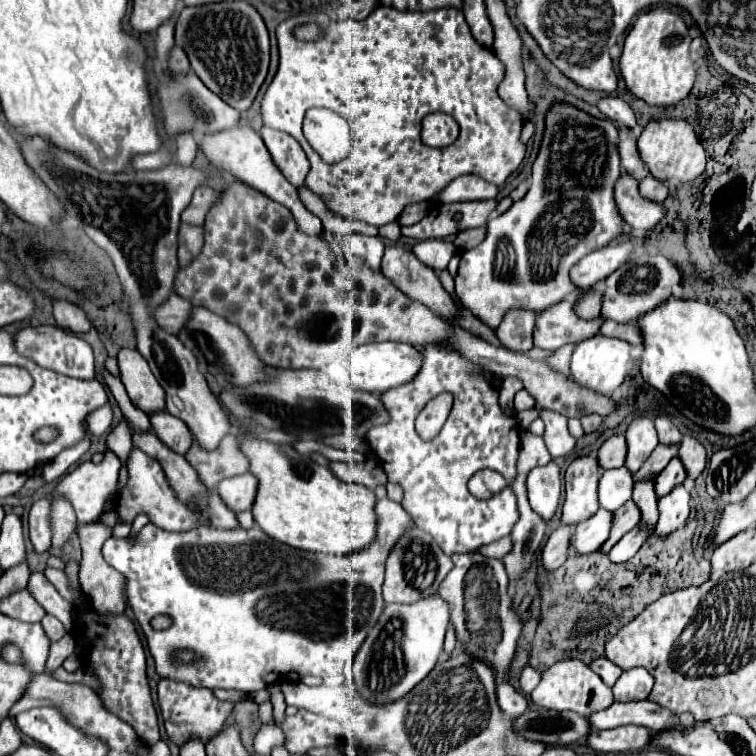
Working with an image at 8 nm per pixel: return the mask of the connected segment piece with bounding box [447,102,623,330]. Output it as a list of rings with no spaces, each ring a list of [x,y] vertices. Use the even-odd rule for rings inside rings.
[[[553,102],[551,108],[547,110],[547,116],[545,116],[545,134],[543,134],[543,140],[541,140],[541,146],[539,146],[539,154],[537,154],[537,158],[533,162],[531,173],[533,173],[533,176],[531,176],[531,186],[529,186],[527,194],[519,202],[513,202],[507,212],[503,212],[501,216],[489,220],[489,224],[487,224],[487,236],[485,236],[485,240],[477,248],[467,250],[467,252],[457,252],[451,258],[449,266],[447,266],[449,274],[455,280],[455,290],[457,290],[457,296],[461,298],[461,302],[473,312],[475,318],[479,318],[483,324],[492,330],[495,330],[499,326],[499,322],[501,322],[501,318],[503,318],[503,314],[505,314],[507,308],[531,308],[531,310],[539,312],[539,310],[545,310],[547,306],[557,304],[559,300],[563,300],[569,292],[575,290],[575,286],[569,286],[569,274],[567,272],[571,270],[571,266],[581,256],[607,246],[617,234],[623,232],[623,220],[621,220],[621,216],[619,216],[619,212],[615,208],[615,202],[613,202],[613,184],[617,182],[617,178],[621,174],[619,152],[617,152],[617,126],[613,122],[599,120],[599,118],[595,118],[595,116],[579,110],[573,104]],[[565,242],[573,242],[575,248],[573,250],[565,250]]]

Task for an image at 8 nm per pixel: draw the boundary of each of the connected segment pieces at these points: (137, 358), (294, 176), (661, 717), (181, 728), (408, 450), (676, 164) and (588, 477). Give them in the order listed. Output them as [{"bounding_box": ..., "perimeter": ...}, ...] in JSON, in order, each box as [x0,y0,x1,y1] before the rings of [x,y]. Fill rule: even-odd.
[{"bounding_box":[117,348,165,414],"perimeter":[[[123,348],[117,356],[117,362],[121,368],[121,382],[125,384],[131,402],[147,414],[163,410],[165,392],[161,390],[161,384],[149,370],[145,358],[137,350]]]},{"bounding_box":[261,128,309,188],"perimeter":[[[261,128],[261,136],[273,156],[273,162],[277,168],[283,172],[283,176],[297,188],[305,186],[305,176],[309,172],[309,160],[301,148],[301,144],[281,132],[281,130],[271,130],[271,128]]]},{"bounding_box":[587,700,677,732],"perimeter":[[[641,700],[641,702],[613,702],[609,708],[597,712],[597,714],[589,714],[587,716],[591,728],[615,728],[615,726],[625,726],[625,724],[637,724],[637,726],[645,726],[653,732],[671,728],[677,724],[675,716],[657,706],[655,702],[649,700]]]},{"bounding_box":[157,680,233,746],"perimeter":[[[159,680],[157,694],[159,694],[159,706],[161,706],[167,734],[179,746],[191,736],[199,736],[203,742],[213,738],[221,730],[225,718],[231,712],[231,706],[233,706],[231,702],[217,700],[209,688],[191,686],[187,682],[177,682],[177,680]]]},{"bounding_box":[365,346,519,556],"perimeter":[[[427,346],[421,354],[423,364],[413,382],[381,392],[381,404],[389,410],[389,422],[373,426],[365,438],[387,480],[403,488],[401,504],[413,514],[415,526],[431,534],[449,556],[475,552],[485,544],[509,536],[517,524],[517,496],[511,484],[517,478],[519,424],[513,414],[501,408],[499,392],[485,380],[485,370],[477,370],[473,362],[465,362],[449,346]],[[441,392],[453,394],[453,410],[439,436],[425,442],[417,436],[413,422],[425,402]],[[481,468],[497,470],[507,480],[507,488],[489,500],[477,500],[467,490],[467,480]]]},{"bounding_box":[639,120,705,182],"perimeter":[[[657,120],[649,122],[639,136],[639,154],[649,174],[661,182],[693,182],[705,172],[705,150],[693,132],[693,126],[685,120]]]},{"bounding_box":[563,456,603,524],"perimeter":[[[597,456],[575,458],[565,472],[565,502],[563,502],[563,524],[579,524],[593,516],[599,508],[597,502],[597,482],[603,470]]]}]

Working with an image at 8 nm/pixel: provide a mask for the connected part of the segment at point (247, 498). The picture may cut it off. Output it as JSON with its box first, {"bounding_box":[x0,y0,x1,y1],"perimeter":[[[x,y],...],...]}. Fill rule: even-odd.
{"bounding_box":[217,474,257,512],"perimeter":[[[241,474],[219,482],[217,492],[221,500],[235,512],[251,510],[257,496],[257,478],[253,474]]]}

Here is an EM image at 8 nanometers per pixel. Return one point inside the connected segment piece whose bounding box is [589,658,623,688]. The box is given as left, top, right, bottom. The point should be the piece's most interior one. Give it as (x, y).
(609, 673)

